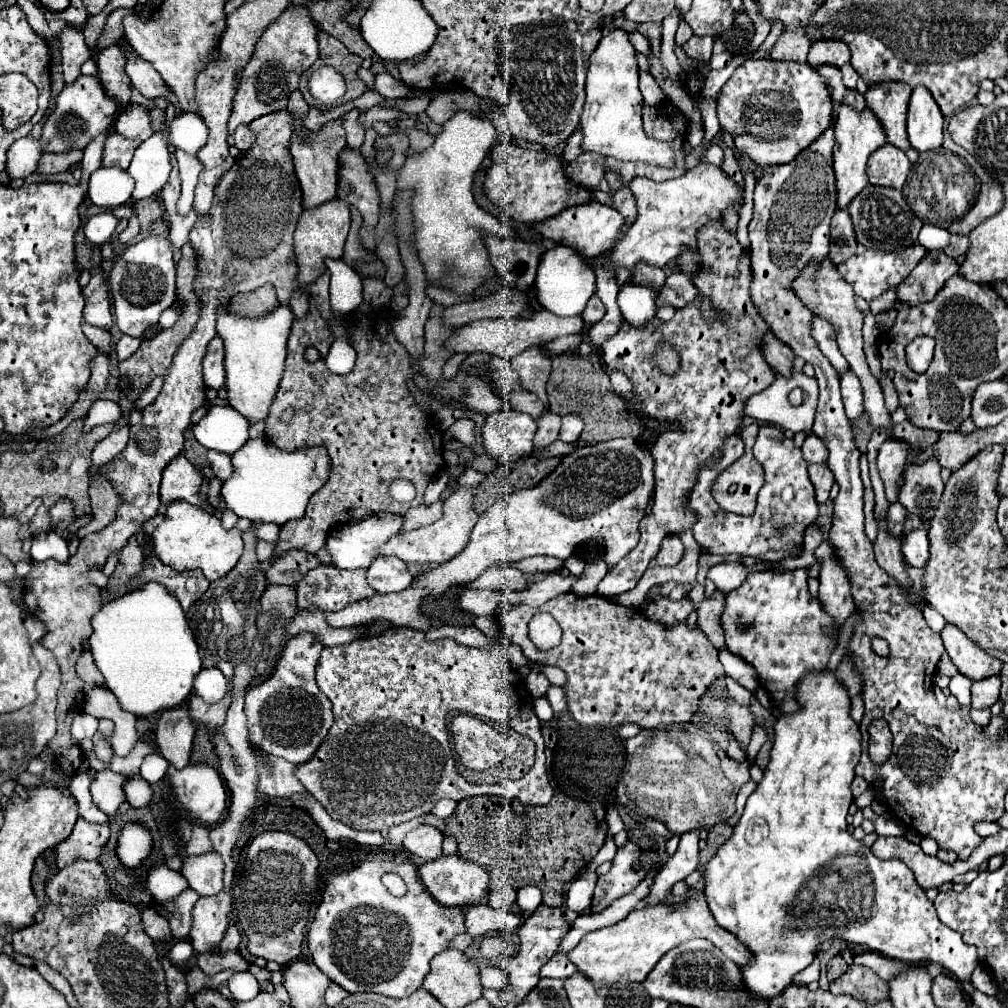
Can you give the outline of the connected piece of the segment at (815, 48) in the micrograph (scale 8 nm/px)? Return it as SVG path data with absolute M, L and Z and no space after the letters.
M819 40L813 42L809 50L807 62L811 66L821 66L821 64L833 64L833 66L843 66L851 60L849 46L839 40Z

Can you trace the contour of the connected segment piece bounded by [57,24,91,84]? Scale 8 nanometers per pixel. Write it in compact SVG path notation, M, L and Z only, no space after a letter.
M69 24L59 32L57 38L61 42L61 64L63 64L65 82L69 84L81 74L81 64L91 58L91 50L85 44L83 32Z

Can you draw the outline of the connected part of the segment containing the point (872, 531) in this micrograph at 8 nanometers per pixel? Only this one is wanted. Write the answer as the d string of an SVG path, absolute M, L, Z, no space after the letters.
M867 454L860 455L860 475L864 486L864 515L865 515L865 533L874 544L878 534L877 522L874 518L874 492L869 477L869 466Z

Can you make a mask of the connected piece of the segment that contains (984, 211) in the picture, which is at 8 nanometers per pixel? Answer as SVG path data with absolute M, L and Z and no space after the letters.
M991 182L991 184L981 184L979 198L975 206L969 210L965 218L959 222L953 222L947 230L953 234L969 234L973 228L977 228L985 218L997 214L1003 206L1003 194L1001 194L1001 184Z

